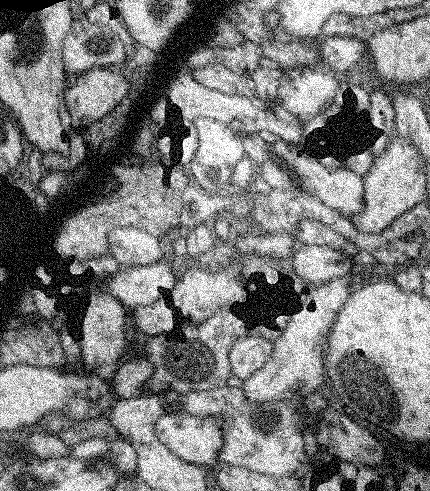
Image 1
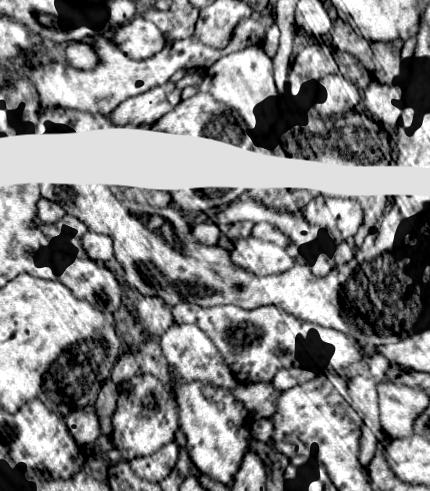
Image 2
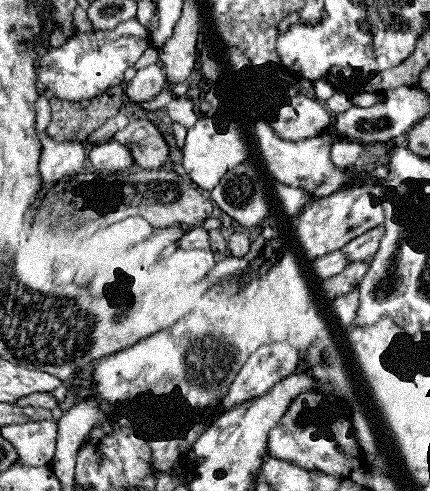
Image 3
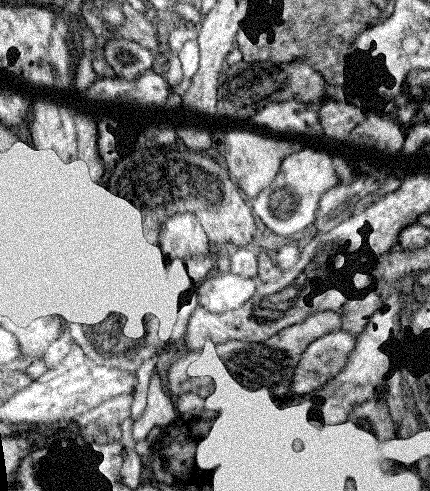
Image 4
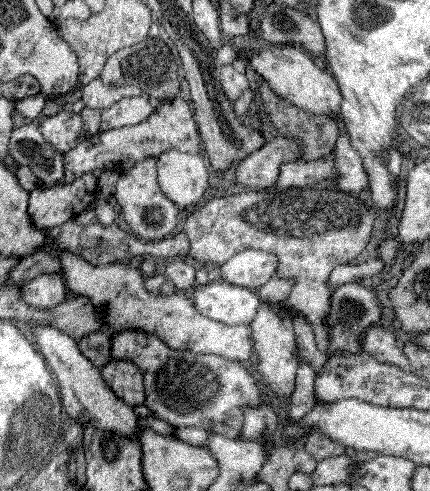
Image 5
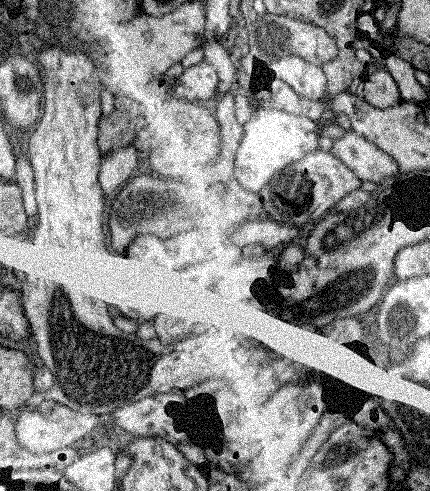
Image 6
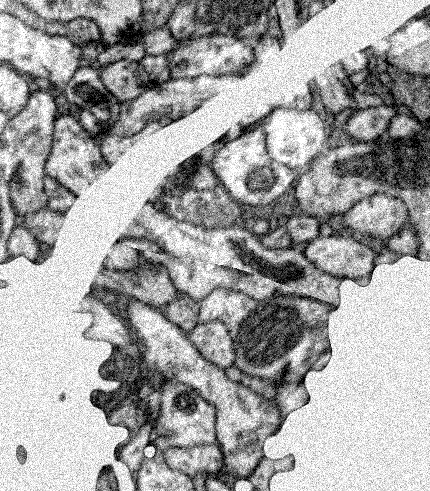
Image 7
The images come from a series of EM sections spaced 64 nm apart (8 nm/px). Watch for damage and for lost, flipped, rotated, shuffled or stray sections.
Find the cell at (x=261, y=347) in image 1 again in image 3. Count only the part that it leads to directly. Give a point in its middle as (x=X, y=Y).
(x=271, y=363)

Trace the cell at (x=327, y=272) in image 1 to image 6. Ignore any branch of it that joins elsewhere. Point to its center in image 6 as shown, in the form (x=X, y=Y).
(x=414, y=262)

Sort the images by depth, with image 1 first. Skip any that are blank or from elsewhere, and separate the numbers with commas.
1, 5, 7, 4, 3, 2, 6

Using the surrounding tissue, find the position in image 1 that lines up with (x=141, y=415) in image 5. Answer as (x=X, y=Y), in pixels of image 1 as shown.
(x=231, y=392)

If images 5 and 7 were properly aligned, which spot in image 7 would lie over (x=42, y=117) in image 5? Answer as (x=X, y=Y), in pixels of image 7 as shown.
(x=103, y=62)

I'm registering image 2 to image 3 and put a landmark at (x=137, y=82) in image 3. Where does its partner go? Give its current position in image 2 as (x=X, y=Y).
(x=321, y=9)

